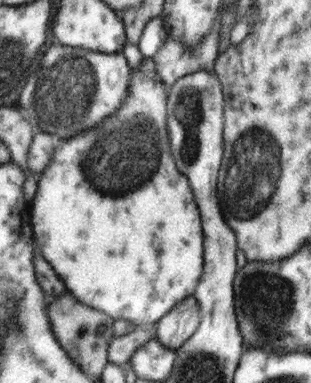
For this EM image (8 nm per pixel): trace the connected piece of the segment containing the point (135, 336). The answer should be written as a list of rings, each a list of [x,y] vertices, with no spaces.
[[[154,325],[147,327],[135,327],[126,335],[111,337],[111,341],[107,347],[107,363],[114,363],[122,366],[129,361],[135,352],[143,347],[144,343],[156,337],[156,329]]]

